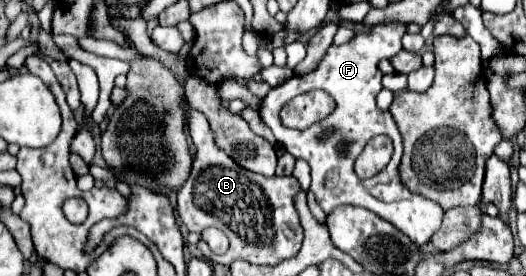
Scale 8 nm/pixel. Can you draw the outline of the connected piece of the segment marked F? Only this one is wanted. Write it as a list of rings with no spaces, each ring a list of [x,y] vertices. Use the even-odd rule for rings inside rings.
[[[389,23],[389,25],[375,25],[371,31],[361,31],[355,35],[345,45],[331,45],[325,53],[325,57],[319,61],[319,65],[307,73],[307,75],[293,75],[285,83],[273,87],[267,97],[263,99],[259,107],[259,115],[263,123],[273,131],[275,139],[279,145],[285,147],[287,153],[293,157],[305,159],[311,165],[311,187],[309,191],[315,195],[317,203],[329,215],[335,207],[339,205],[357,205],[365,207],[385,221],[393,223],[397,229],[401,229],[413,243],[423,245],[427,243],[435,231],[439,231],[441,221],[443,221],[443,209],[439,203],[423,197],[409,193],[409,189],[403,187],[399,179],[399,161],[403,155],[403,139],[401,133],[391,117],[389,111],[381,111],[376,104],[376,97],[383,89],[381,77],[383,73],[379,71],[377,63],[385,57],[393,57],[395,53],[401,51],[401,37],[405,35],[405,25],[403,23]],[[311,89],[325,89],[333,99],[335,99],[335,111],[325,117],[323,121],[313,123],[305,131],[295,131],[287,129],[279,121],[279,111],[281,107],[291,101],[293,97],[307,93]],[[325,129],[331,129],[329,139],[321,139],[321,133]],[[375,135],[387,135],[393,141],[393,159],[391,163],[371,179],[359,179],[353,171],[353,163],[357,155],[363,151],[367,141]]]

